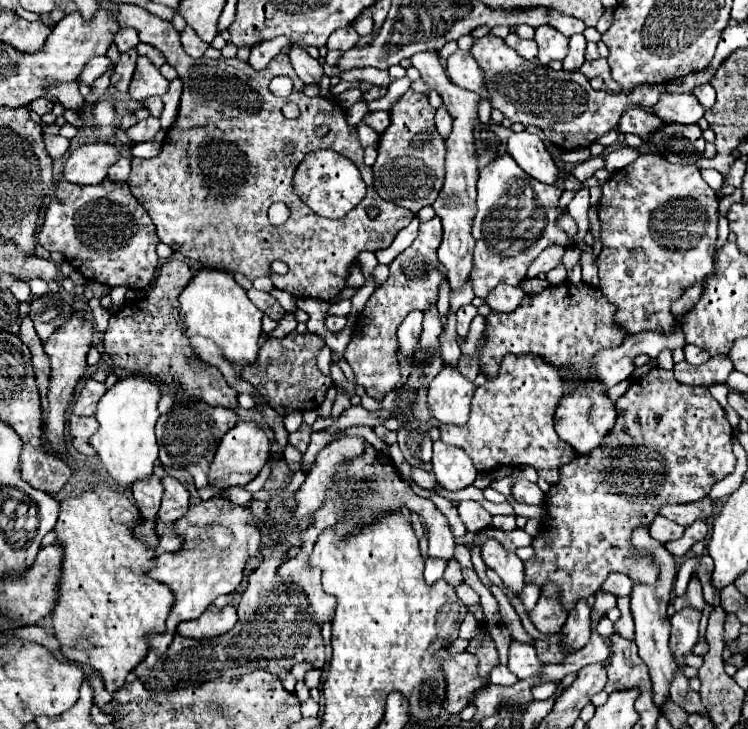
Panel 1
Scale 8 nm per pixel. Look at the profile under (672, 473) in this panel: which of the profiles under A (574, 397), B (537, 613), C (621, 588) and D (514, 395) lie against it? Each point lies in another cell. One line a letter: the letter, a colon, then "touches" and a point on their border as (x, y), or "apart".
A: touches (605, 435)
B: touches (556, 594)
C: touches (619, 572)
D: touches (558, 470)

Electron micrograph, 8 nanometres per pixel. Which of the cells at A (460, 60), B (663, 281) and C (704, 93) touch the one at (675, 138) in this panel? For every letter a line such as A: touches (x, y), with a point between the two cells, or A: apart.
A: apart
B: touches (670, 162)
C: apart

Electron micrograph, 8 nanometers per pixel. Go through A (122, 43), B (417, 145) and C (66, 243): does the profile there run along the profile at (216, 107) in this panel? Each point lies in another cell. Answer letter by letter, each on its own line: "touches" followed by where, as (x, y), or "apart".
A: touches (135, 30)
B: touches (387, 200)
C: touches (145, 210)

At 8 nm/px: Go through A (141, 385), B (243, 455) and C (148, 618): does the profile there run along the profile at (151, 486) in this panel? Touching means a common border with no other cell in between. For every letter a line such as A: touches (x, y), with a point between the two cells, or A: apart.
A: touches (140, 479)
B: apart
C: touches (136, 507)

